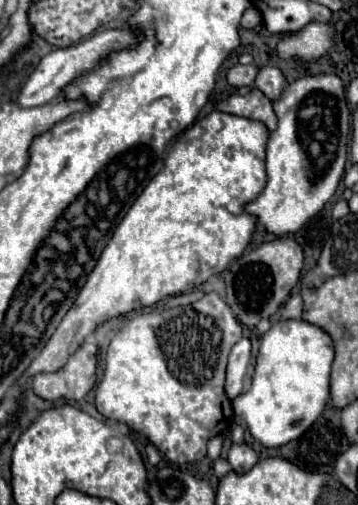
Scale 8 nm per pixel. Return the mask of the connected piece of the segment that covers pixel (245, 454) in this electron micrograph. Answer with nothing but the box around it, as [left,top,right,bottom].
[227,443,259,475]

